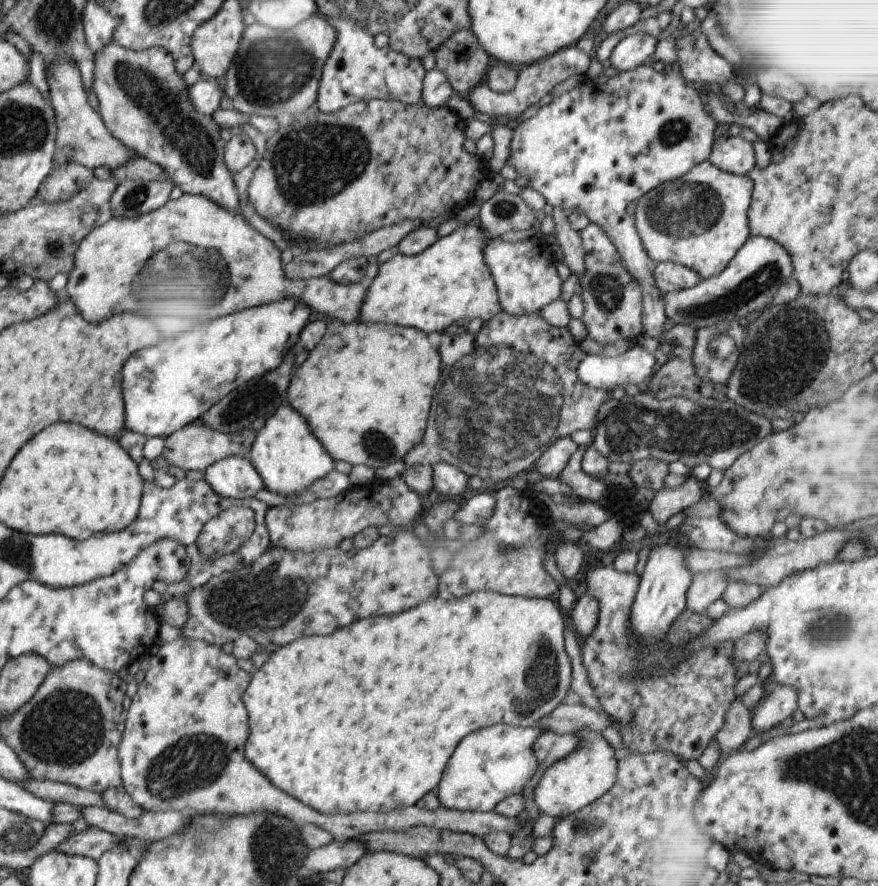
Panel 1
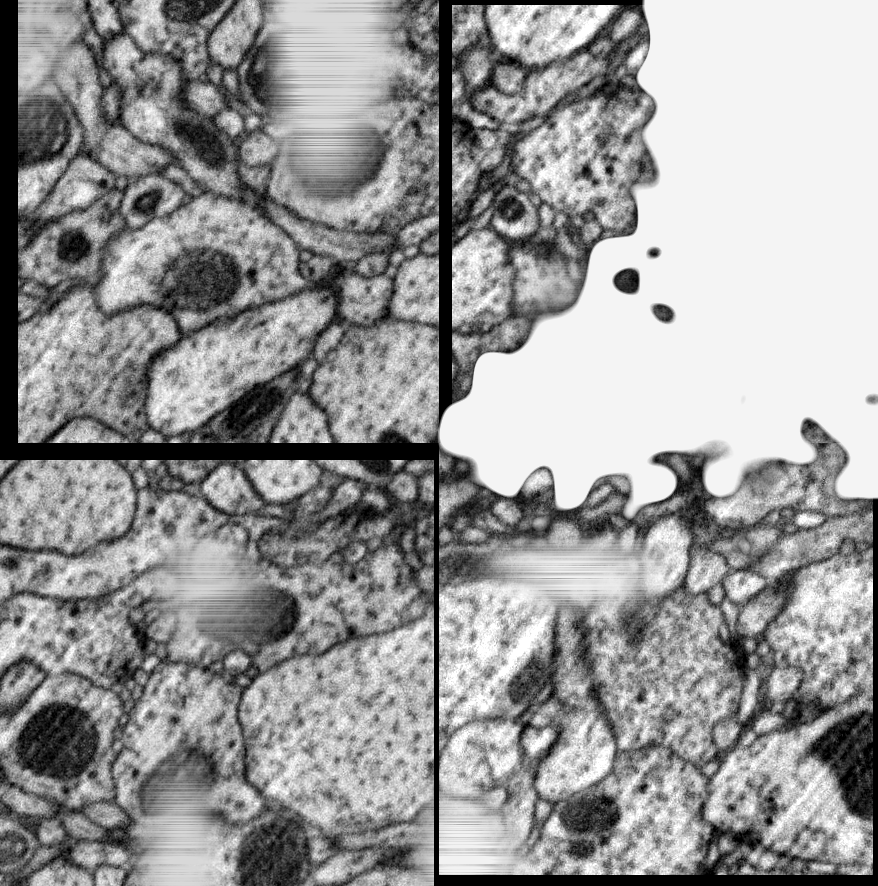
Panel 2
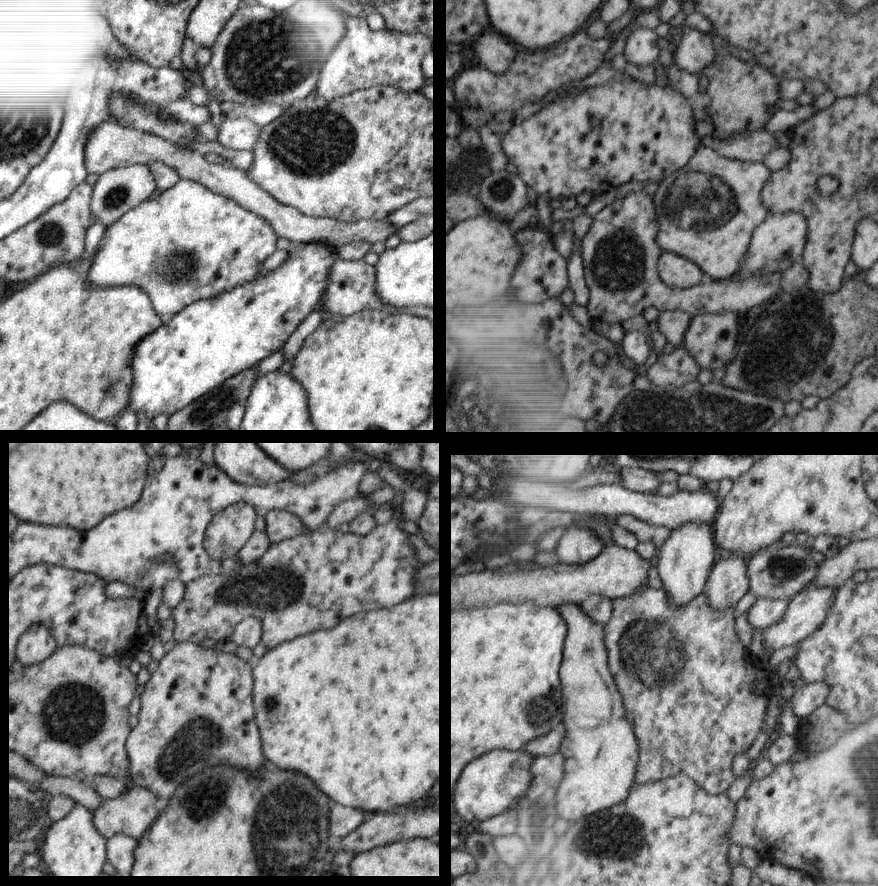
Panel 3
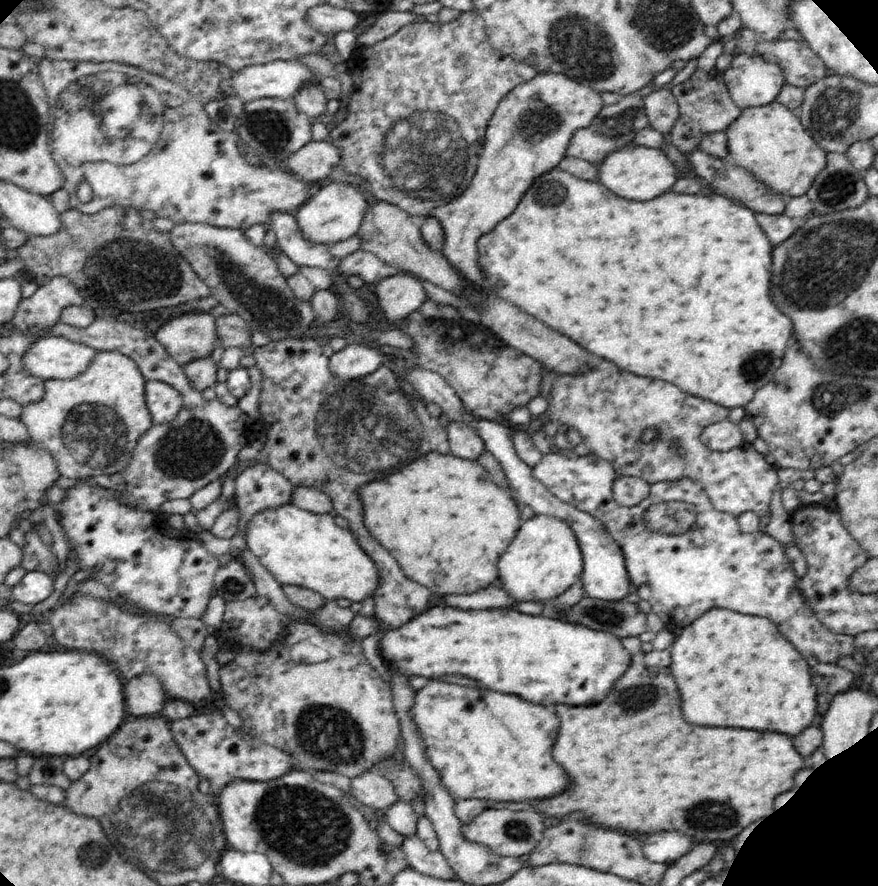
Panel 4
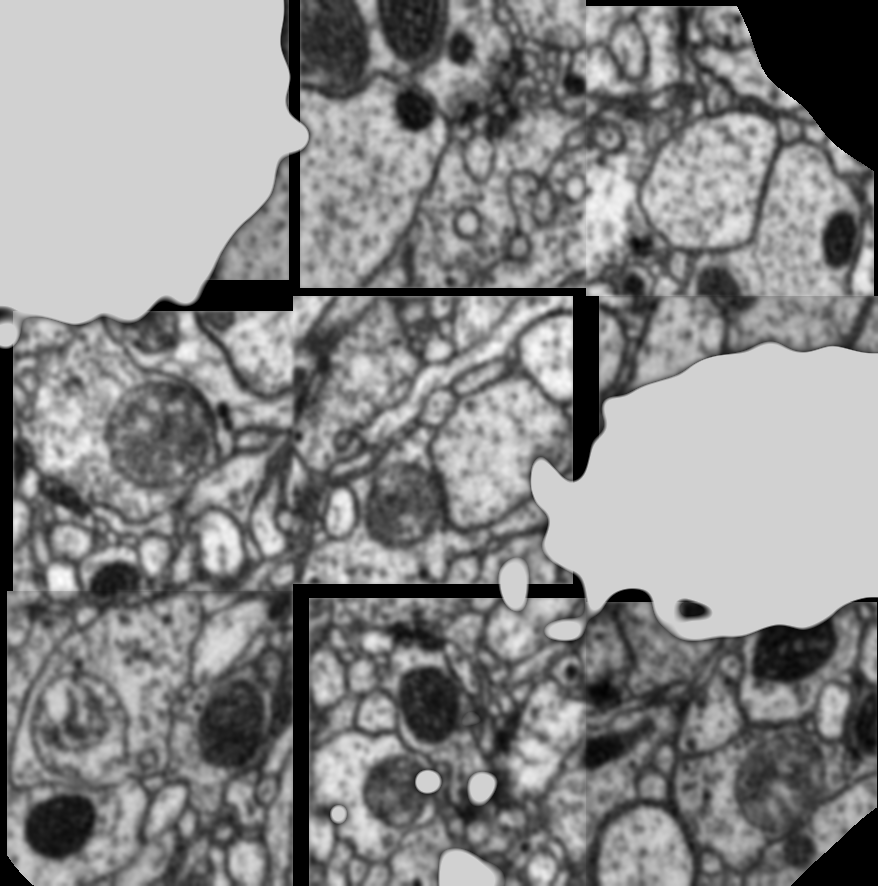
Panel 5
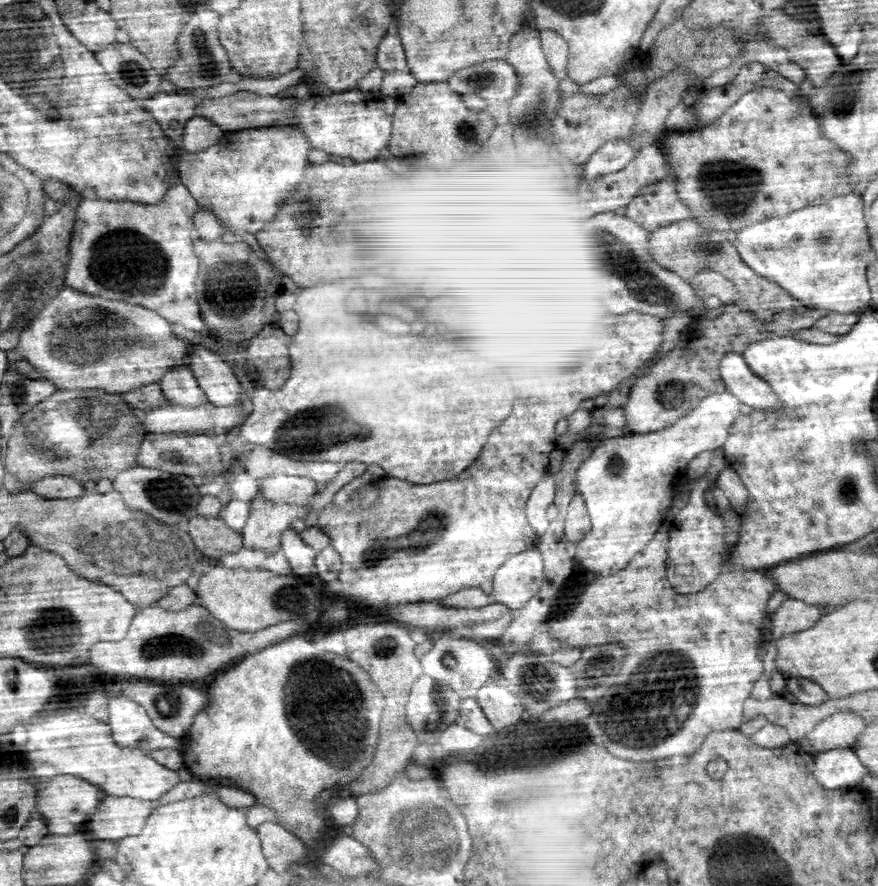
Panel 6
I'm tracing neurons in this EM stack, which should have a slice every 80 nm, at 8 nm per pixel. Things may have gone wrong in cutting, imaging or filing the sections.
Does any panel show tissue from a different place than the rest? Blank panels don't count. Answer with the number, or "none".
6

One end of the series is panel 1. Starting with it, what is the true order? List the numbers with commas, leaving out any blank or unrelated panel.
1, 2, 3, 4, 5

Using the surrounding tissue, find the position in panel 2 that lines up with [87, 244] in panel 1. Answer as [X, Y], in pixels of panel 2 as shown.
[104, 244]

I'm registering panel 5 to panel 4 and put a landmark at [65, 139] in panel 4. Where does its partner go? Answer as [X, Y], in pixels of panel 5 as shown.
[93, 771]

